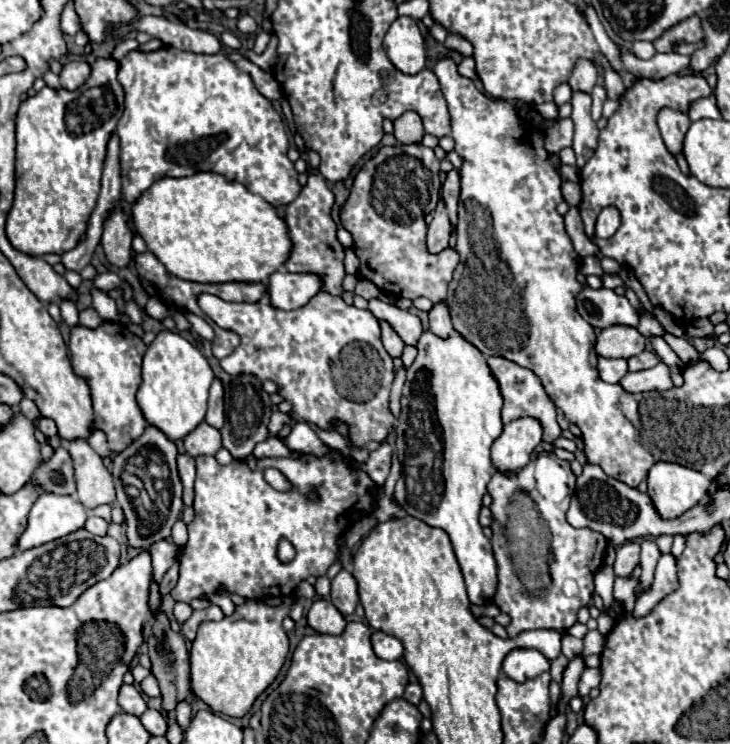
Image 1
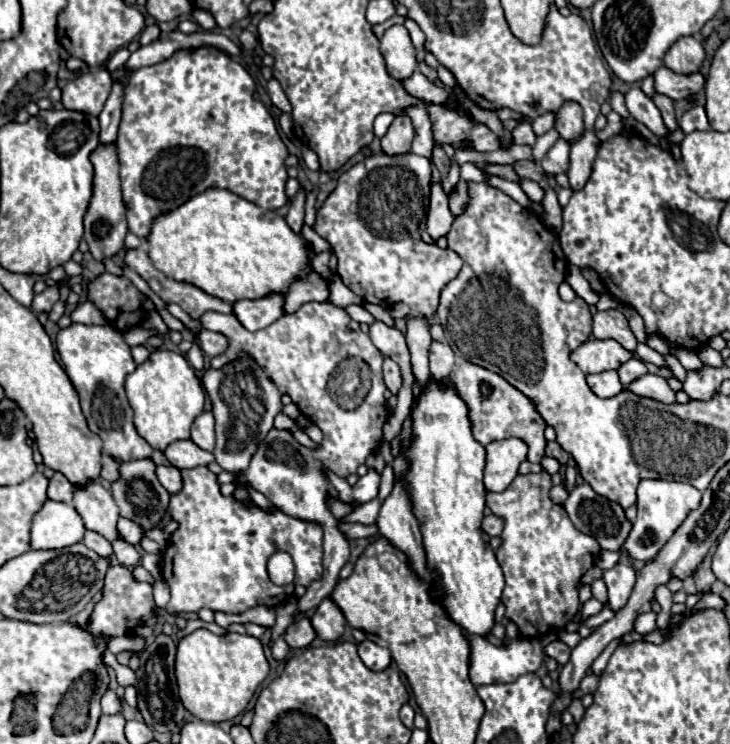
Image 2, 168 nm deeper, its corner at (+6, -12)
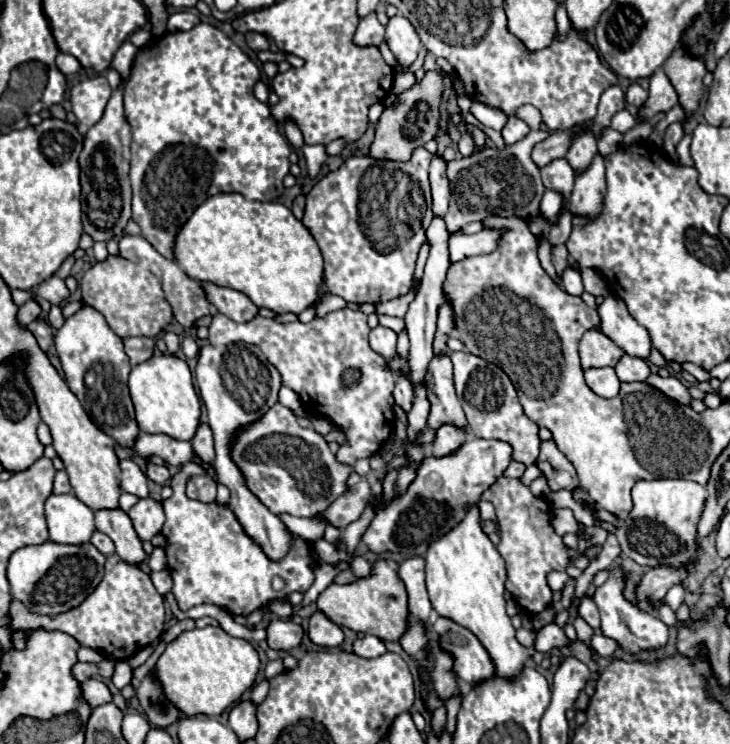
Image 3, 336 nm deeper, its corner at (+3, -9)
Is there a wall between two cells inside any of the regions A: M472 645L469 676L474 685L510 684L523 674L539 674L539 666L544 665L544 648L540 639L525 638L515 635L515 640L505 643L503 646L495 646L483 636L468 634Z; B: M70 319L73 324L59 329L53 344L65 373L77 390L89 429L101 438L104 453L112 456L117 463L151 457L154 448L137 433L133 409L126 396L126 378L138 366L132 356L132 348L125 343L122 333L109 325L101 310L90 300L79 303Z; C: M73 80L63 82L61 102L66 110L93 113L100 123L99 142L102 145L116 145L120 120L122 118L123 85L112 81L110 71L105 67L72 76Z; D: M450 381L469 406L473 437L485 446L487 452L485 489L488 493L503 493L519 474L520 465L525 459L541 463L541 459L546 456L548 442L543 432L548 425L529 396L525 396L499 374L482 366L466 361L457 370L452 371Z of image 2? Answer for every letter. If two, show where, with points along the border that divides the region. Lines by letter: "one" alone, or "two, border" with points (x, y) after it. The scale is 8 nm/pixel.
A: one
B: two, border (73, 323), (80, 322), (96, 325), (108, 323)
C: two, border (114, 83), (106, 99), (98, 115)
D: two, border (485, 446), (494, 439), (516, 436), (526, 444), (526, 458)

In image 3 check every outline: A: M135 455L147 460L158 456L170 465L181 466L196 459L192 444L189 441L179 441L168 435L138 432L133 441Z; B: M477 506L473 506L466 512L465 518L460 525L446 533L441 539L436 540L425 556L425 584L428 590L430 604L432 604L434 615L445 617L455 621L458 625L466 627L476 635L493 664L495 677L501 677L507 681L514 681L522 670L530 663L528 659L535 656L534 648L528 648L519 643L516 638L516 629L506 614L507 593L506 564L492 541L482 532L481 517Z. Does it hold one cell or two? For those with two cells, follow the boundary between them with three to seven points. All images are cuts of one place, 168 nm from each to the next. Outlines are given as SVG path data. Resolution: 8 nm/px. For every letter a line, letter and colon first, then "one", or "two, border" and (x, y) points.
A: one
B: one

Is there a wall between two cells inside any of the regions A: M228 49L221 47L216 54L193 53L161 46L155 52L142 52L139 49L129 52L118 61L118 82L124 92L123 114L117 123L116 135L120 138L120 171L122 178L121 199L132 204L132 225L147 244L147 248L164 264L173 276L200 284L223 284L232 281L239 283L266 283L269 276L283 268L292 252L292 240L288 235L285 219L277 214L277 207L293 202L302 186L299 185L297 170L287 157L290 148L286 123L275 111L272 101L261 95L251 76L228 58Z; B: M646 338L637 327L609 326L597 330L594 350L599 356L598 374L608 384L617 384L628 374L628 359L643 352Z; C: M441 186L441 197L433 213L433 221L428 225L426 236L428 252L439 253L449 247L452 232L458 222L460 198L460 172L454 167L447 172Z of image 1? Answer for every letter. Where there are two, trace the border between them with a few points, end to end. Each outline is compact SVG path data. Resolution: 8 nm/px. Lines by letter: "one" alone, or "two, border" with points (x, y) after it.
A: two, border (132, 204), (162, 177), (182, 177), (197, 171), (214, 171), (242, 183), (275, 208)
B: two, border (599, 357), (623, 357), (627, 359)
C: two, border (442, 198), (449, 221), (454, 228)

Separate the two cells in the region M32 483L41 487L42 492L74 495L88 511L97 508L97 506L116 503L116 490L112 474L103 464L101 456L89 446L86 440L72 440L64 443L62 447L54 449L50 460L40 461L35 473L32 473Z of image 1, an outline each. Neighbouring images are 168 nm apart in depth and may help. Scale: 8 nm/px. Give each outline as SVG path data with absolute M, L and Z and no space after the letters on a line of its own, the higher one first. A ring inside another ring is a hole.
M72 440L64 443L74 464L76 497L91 511L102 505L114 505L115 486L112 474L103 464L101 456L89 446L86 440Z
M64 446L54 449L50 460L40 461L32 473L32 483L41 487L42 492L76 495L73 459Z

